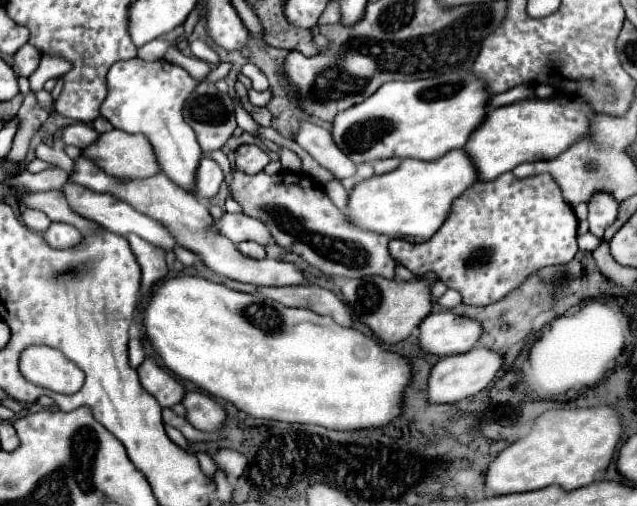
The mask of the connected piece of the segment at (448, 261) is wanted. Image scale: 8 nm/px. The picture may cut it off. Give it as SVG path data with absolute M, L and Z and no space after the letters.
M503 173L489 183L471 185L451 205L445 223L435 235L421 243L409 243L405 239L391 239L389 253L395 261L417 275L433 271L449 289L461 293L467 305L489 305L503 299L517 289L527 275L547 265L569 263L577 253L577 217L569 203L561 195L561 187L549 173L517 179L513 173Z

